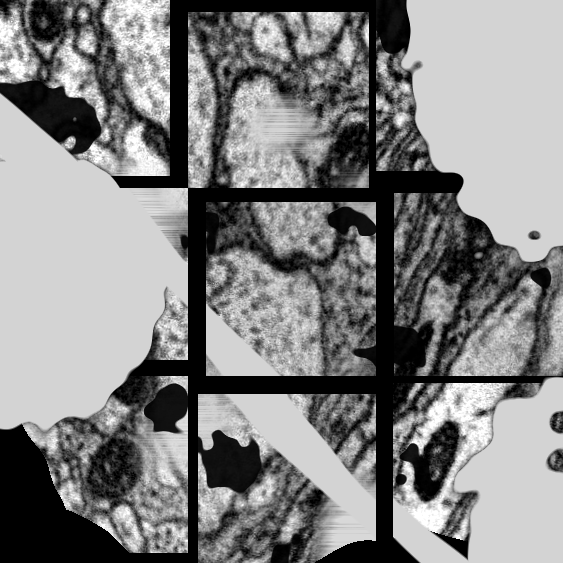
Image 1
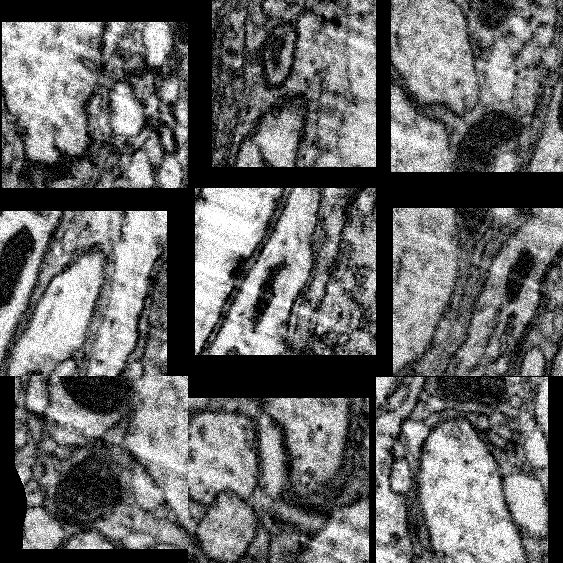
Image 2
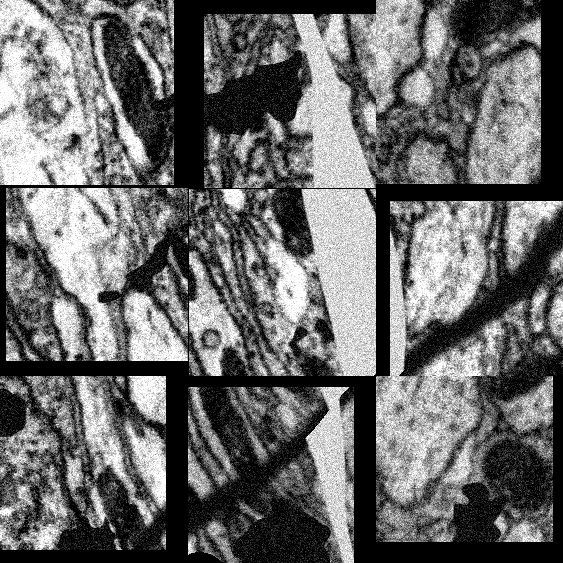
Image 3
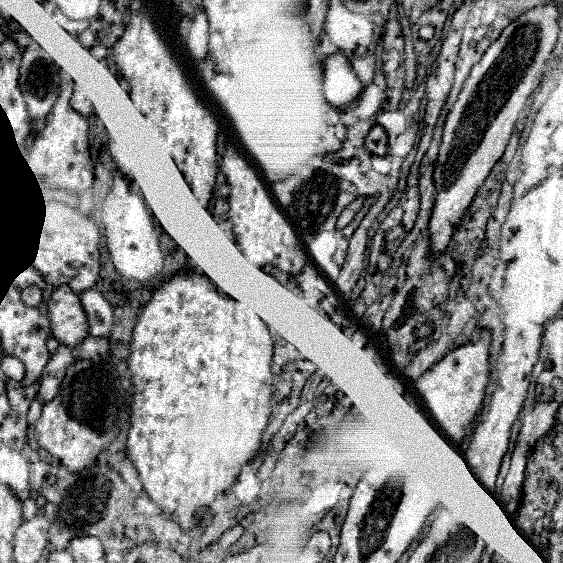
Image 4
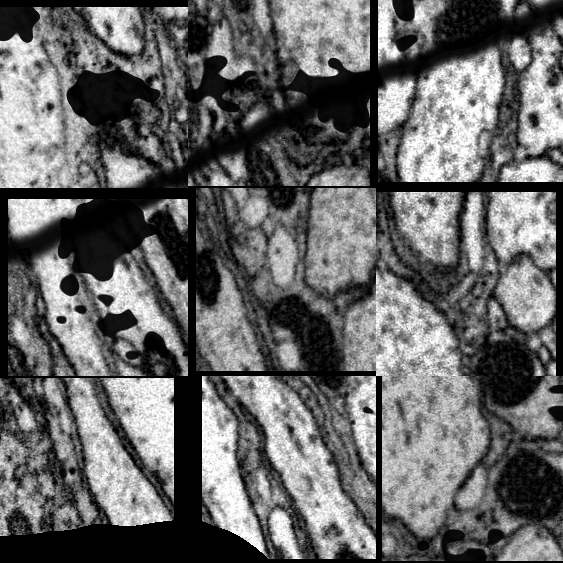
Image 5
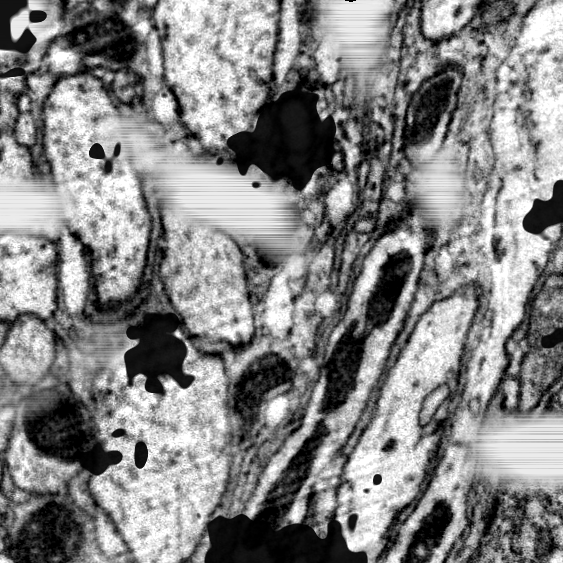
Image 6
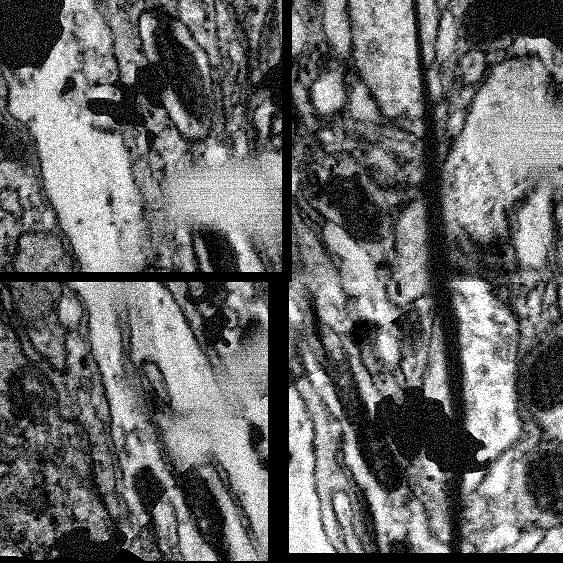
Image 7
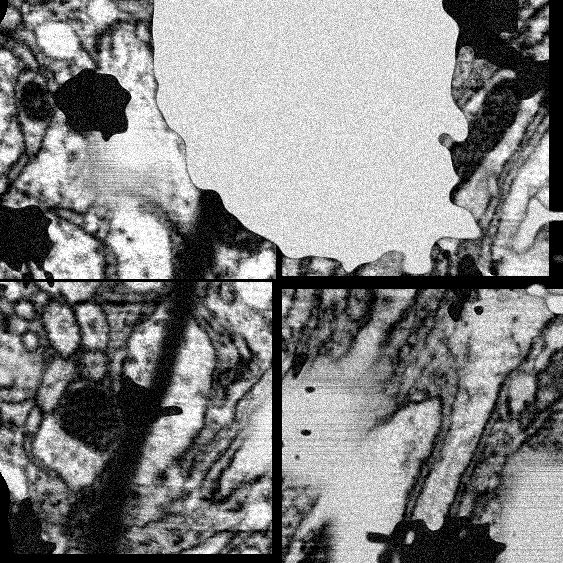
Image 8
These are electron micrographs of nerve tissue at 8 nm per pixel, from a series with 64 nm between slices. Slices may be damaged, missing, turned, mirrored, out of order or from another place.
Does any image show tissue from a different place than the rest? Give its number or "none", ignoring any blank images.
none

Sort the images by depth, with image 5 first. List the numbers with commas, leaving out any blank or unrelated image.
5, 2, 6, 7, 3, 1, 4, 8

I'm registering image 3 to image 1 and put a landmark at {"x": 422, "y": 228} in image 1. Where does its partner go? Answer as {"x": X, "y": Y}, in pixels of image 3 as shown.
{"x": 242, "y": 280}

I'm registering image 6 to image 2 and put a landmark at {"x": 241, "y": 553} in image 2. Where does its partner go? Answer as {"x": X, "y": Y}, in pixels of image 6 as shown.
{"x": 40, "y": 377}

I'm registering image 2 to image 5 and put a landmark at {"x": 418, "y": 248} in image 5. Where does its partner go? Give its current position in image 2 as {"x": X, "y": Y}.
{"x": 327, "y": 486}

